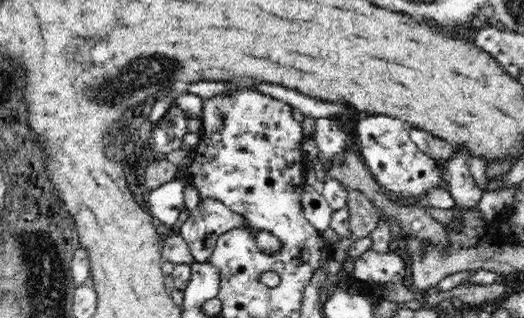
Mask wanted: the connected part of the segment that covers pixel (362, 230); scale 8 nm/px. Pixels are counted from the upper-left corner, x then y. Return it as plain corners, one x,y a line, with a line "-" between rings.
351,189
348,190
347,207
350,236
337,242
335,250
339,252
347,251
357,239
370,235
379,223
381,212
363,192

